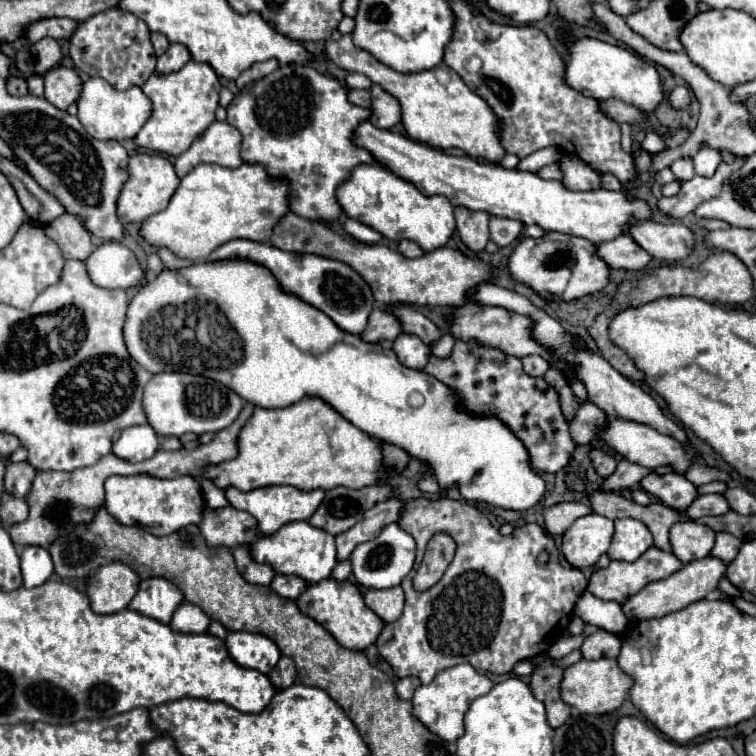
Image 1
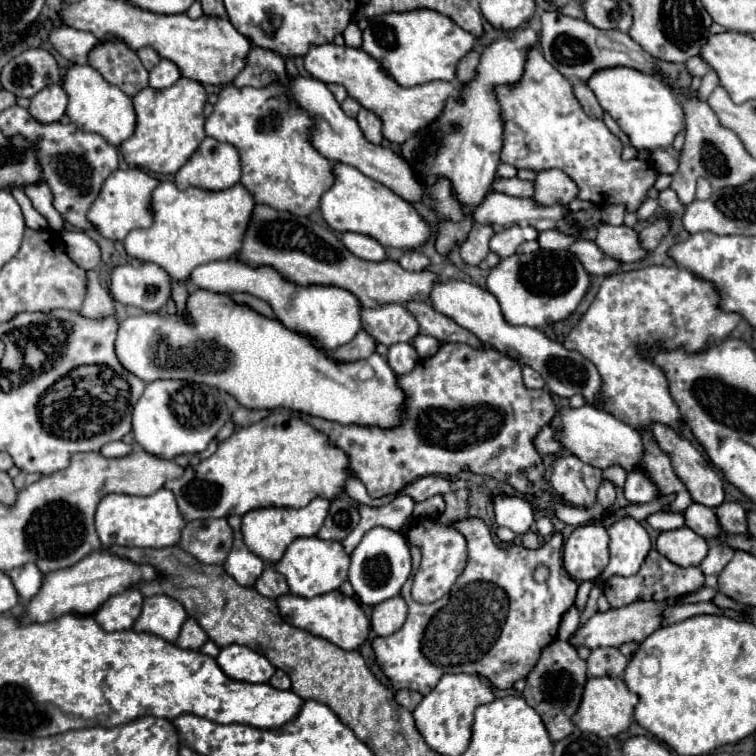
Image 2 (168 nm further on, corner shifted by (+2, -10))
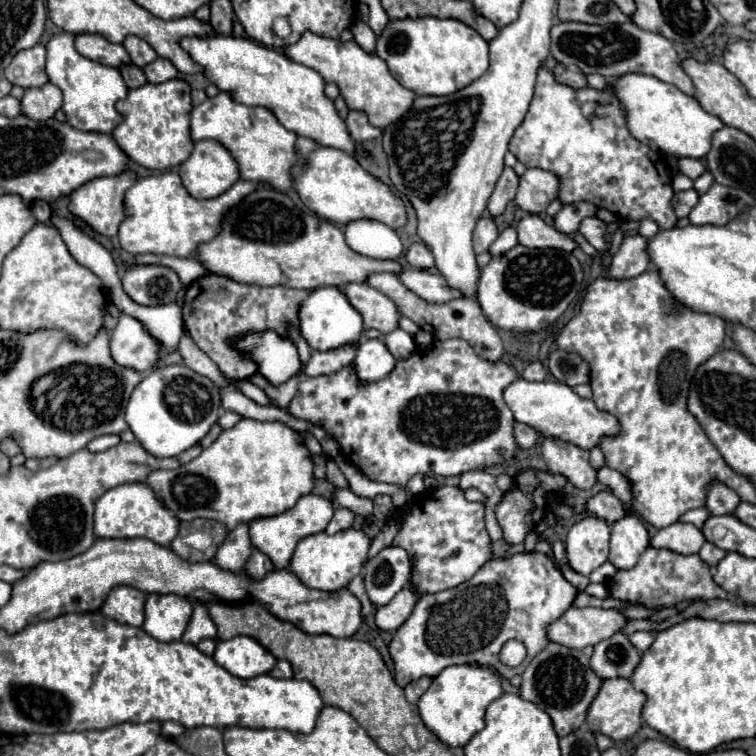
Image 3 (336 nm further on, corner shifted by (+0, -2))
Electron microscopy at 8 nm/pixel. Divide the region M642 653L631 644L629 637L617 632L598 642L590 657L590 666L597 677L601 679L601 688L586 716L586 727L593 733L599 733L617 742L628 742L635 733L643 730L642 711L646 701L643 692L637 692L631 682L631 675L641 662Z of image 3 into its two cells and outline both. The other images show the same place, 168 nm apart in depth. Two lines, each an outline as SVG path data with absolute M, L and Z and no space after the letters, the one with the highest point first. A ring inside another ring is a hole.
M619 631L596 644L590 657L590 666L601 681L631 679L641 657L642 653L631 644L629 637Z
M612 678L602 681L601 688L586 716L586 727L593 733L599 733L617 742L628 742L635 733L643 730L642 711L646 701L643 692L637 692L631 679Z

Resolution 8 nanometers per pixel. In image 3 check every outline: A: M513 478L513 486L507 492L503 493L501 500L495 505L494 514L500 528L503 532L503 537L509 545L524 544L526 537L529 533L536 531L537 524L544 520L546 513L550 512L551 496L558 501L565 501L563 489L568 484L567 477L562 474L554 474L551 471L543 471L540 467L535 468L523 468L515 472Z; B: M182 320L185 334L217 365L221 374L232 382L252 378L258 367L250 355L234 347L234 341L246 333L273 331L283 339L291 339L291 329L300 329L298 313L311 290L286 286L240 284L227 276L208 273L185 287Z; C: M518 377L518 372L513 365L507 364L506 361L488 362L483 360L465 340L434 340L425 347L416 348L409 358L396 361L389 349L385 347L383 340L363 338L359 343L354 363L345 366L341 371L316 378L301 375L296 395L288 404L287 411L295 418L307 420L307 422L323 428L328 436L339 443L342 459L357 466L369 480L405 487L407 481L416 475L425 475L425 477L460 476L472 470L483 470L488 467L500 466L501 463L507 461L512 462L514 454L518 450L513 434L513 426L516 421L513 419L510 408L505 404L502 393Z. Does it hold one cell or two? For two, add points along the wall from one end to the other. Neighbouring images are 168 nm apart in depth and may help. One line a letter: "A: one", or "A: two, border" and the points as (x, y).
A: one
B: one
C: two, border (396, 361), (389, 373), (382, 379), (372, 382), (365, 382), (356, 375), (354, 363)

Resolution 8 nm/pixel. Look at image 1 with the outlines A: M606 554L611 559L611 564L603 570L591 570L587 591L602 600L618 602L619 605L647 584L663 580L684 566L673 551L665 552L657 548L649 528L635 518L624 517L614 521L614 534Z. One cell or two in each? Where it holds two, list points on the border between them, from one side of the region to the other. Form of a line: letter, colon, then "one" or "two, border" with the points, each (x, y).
A: two, border (654, 545), (648, 547), (633, 561), (616, 559), (611, 561)

